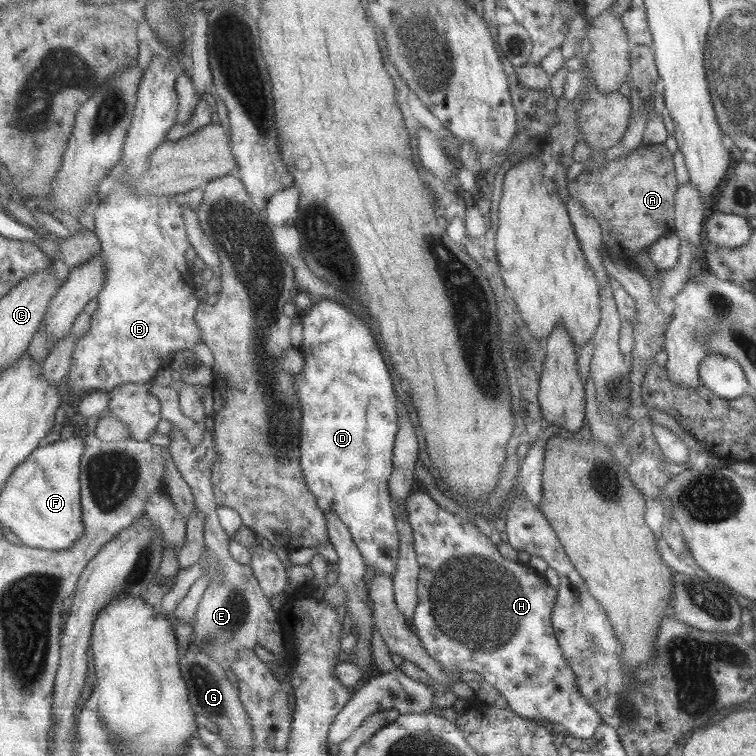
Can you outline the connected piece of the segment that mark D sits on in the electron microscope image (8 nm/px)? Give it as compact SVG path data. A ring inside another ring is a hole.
M329 298L321 299L315 302L315 305L302 315L304 320L304 341L301 346L303 354L306 356L306 368L304 372L299 372L294 375L298 384L298 391L303 405L303 424L302 424L302 467L306 476L307 484L310 489L316 494L319 500L326 501L331 509L343 520L343 523L350 529L359 551L365 557L367 565L370 569L375 569L377 575L391 575L394 577L399 563L399 547L401 547L401 535L397 526L395 512L393 512L393 501L391 501L390 478L394 471L394 448L396 436L400 429L400 424L397 424L399 412L397 412L397 394L395 394L395 382L391 376L391 370L387 366L387 360L375 340L373 330L369 328L369 324L365 324L363 318L359 318L351 308L331 300Z

